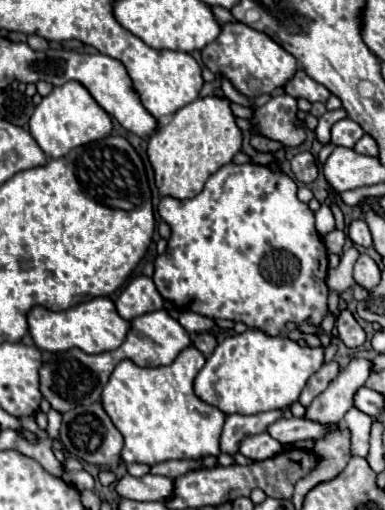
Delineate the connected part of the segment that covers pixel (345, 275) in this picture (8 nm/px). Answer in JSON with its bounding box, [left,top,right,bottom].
[326,247,360,293]

